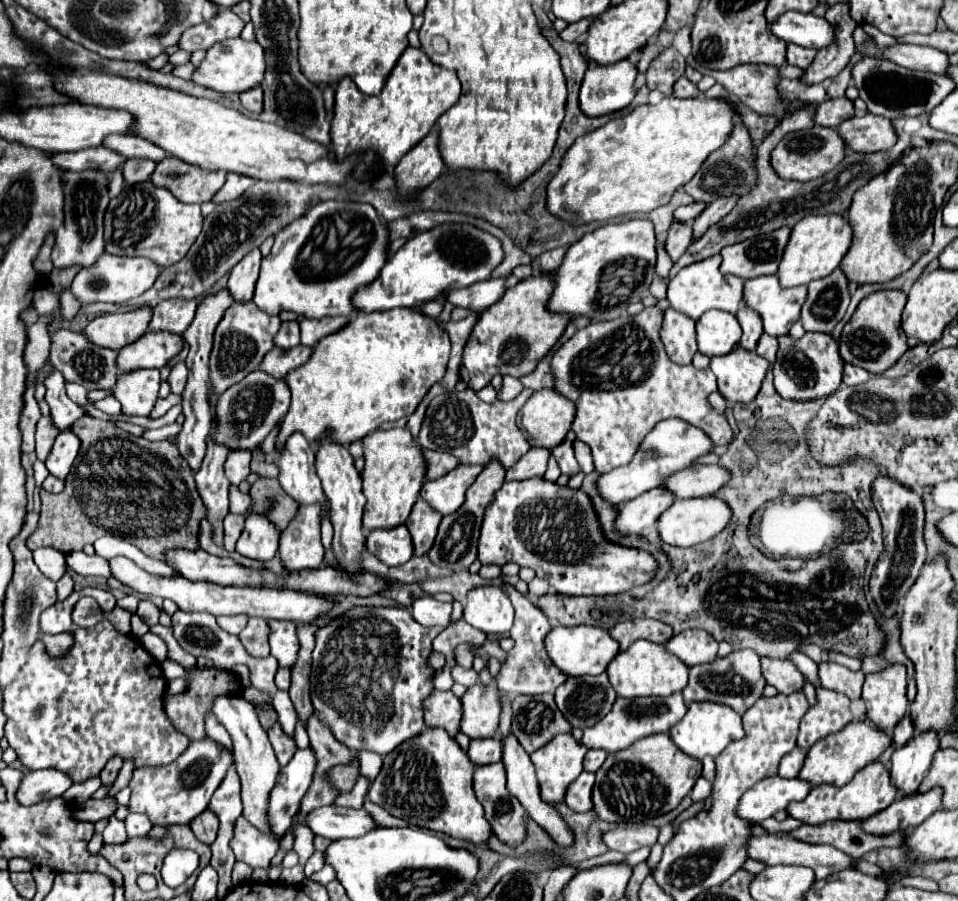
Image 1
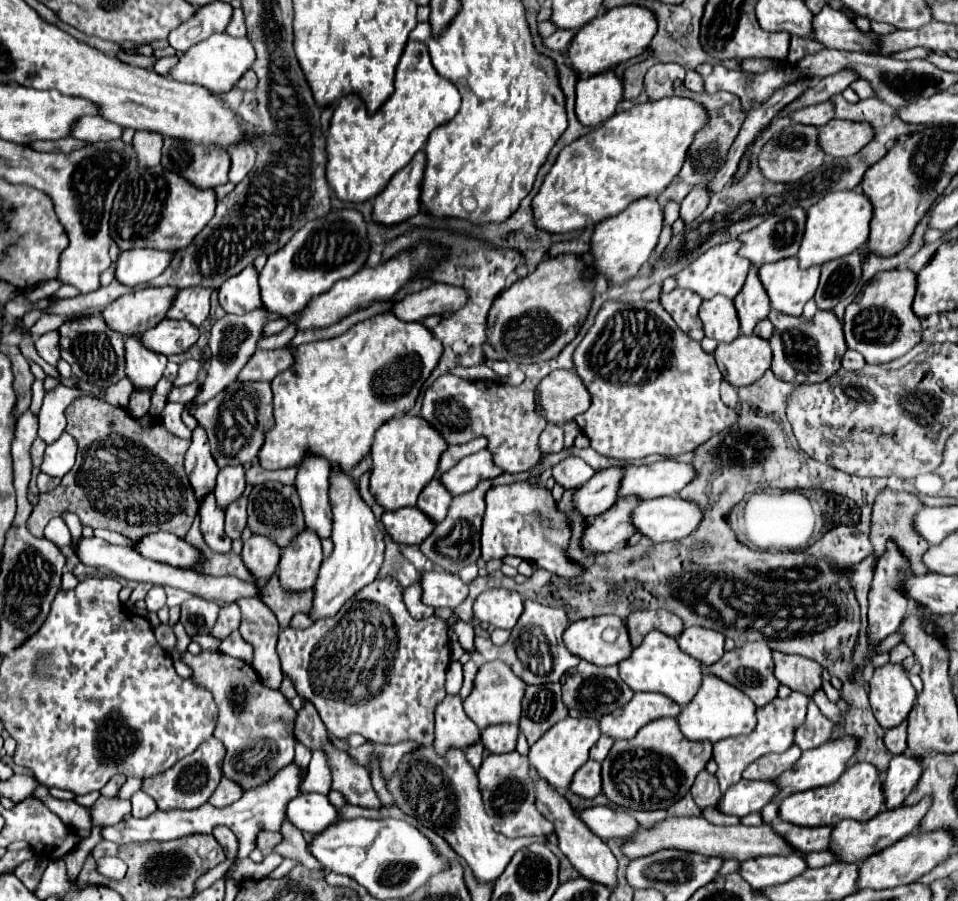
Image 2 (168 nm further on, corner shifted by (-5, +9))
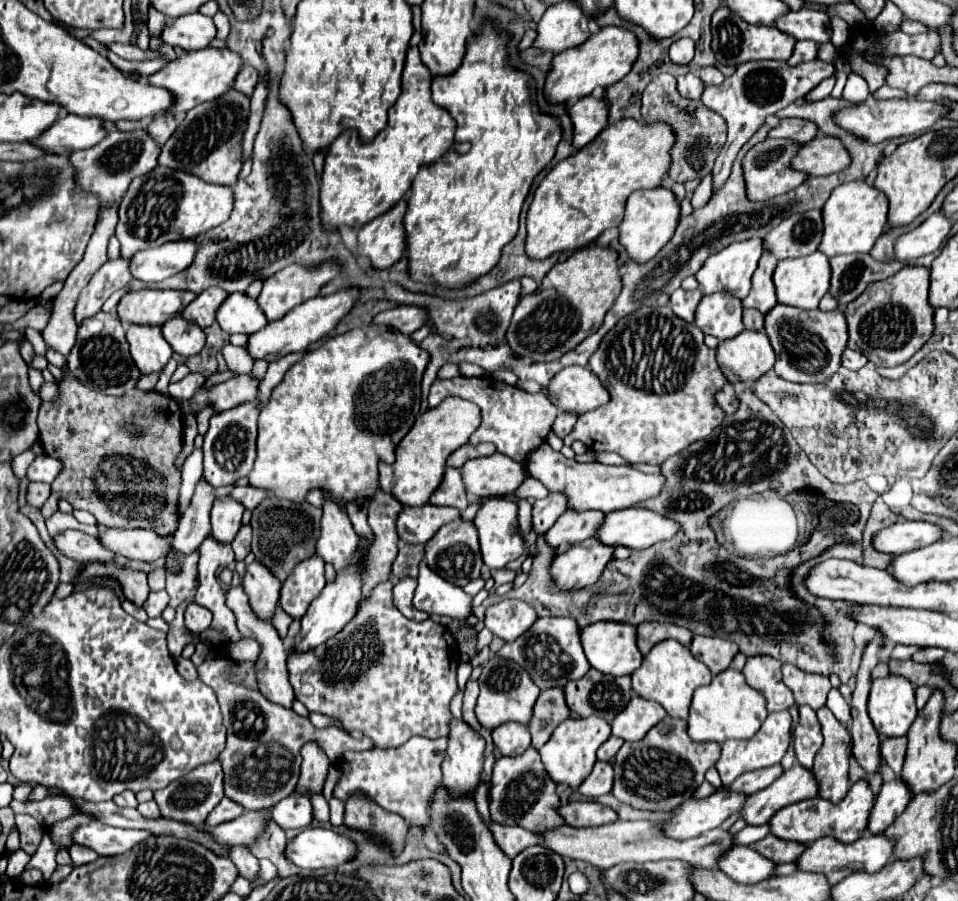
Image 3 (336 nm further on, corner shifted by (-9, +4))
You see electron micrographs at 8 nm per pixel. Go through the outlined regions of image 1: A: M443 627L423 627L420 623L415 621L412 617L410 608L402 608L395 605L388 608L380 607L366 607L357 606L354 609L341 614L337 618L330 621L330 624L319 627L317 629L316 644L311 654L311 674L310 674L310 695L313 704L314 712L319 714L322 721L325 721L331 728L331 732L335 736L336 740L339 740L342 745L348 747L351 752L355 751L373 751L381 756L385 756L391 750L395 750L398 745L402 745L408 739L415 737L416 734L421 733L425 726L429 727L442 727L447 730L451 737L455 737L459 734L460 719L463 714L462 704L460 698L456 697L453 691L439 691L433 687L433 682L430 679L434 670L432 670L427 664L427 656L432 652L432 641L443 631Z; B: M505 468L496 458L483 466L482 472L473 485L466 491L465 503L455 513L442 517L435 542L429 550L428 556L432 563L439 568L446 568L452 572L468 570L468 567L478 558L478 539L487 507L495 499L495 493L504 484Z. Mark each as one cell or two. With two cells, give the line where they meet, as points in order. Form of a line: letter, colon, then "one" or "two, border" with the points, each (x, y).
A: two, border (433, 687), (432, 691), (421, 701), (423, 719), (426, 725)
B: one

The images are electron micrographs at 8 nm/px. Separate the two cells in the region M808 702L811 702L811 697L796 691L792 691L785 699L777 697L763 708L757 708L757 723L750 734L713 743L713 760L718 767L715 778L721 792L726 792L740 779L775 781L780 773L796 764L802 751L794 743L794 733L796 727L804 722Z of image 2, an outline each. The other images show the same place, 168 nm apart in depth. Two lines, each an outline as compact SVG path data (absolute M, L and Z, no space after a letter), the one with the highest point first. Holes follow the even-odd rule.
M792 691L785 699L777 697L763 708L757 708L757 723L750 734L713 743L713 760L718 767L715 778L718 780L721 792L724 793L733 784L739 783L744 769L756 759L771 753L786 752L792 746L795 729L804 722L808 702L811 702L811 697L801 695L801 692L796 691Z
M796 743L788 748L786 752L771 753L756 759L742 772L742 779L756 781L775 781L780 773L792 768L799 760L802 751L796 747Z

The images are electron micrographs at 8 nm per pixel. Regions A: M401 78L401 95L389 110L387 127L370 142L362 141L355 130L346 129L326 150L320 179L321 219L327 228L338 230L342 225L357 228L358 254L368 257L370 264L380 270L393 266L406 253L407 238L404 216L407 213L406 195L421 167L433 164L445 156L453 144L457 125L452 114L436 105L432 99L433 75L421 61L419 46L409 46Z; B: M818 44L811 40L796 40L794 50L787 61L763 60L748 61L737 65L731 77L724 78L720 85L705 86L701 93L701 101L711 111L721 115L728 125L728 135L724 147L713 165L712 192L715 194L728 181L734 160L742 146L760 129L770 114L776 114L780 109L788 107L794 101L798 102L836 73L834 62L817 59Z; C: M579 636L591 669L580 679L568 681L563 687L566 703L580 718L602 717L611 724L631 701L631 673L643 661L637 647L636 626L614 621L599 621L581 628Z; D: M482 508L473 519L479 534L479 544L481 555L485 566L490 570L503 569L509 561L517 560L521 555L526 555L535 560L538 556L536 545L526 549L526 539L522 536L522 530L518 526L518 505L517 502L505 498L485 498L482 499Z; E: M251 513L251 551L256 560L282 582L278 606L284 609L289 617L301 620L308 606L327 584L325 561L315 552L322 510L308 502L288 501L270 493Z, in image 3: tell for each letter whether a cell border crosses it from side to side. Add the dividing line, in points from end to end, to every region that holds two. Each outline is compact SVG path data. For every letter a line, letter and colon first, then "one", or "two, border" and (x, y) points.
A: two, border (405, 197), (395, 202), (385, 212), (357, 228)
B: two, border (816, 59), (813, 58), (795, 65), (790, 65), (786, 62)
C: two, border (591, 668), (607, 674), (628, 674), (630, 676)
D: one
E: two, border (314, 551), (301, 560), (283, 582)

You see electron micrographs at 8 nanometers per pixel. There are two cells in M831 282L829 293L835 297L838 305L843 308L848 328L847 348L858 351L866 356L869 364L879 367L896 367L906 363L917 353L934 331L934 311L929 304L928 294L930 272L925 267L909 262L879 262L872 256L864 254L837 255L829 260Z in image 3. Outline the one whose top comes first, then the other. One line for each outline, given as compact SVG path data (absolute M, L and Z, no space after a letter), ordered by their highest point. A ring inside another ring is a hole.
M864 254L837 255L831 257L831 282L829 293L842 308L862 295L868 285L875 284L898 273L909 262L879 262Z
M911 263L891 277L868 285L862 295L843 308L849 334L847 348L862 353L877 368L906 363L934 331L935 309L929 304L929 285L929 269Z

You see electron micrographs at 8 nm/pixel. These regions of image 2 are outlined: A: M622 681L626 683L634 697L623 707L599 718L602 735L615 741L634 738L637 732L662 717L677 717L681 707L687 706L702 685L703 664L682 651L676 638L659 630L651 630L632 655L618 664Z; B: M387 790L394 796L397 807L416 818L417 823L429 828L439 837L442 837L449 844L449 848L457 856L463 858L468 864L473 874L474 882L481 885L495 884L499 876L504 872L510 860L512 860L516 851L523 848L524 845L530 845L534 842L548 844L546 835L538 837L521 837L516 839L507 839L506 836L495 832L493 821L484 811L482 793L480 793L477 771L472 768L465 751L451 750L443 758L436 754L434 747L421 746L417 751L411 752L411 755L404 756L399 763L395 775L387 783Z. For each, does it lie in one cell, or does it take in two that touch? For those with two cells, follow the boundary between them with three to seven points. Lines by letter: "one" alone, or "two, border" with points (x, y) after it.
A: two, border (635, 693), (640, 691), (662, 693), (681, 706)
B: one

